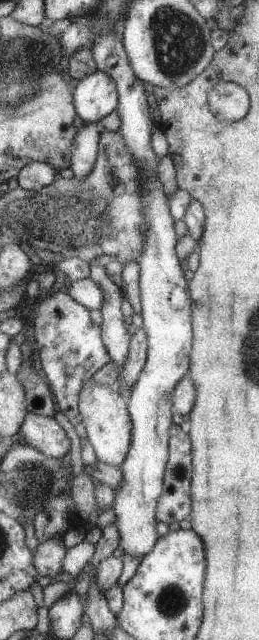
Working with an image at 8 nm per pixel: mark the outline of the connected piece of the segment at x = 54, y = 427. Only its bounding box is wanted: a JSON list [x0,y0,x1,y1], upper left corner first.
[19,412,70,459]

